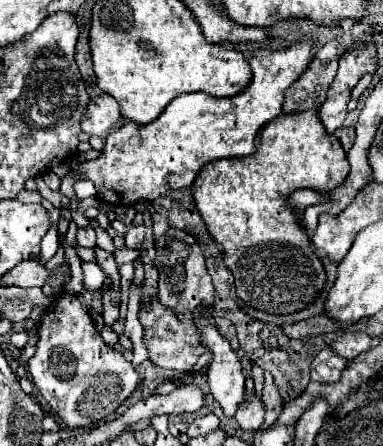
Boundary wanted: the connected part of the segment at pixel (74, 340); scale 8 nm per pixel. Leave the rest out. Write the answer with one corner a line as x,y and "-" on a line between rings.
65,292
45,310
39,322
37,350
27,366
37,390
69,428
93,426
107,414
113,414
139,384
133,364
103,342
95,332
89,310
77,296
67,296

